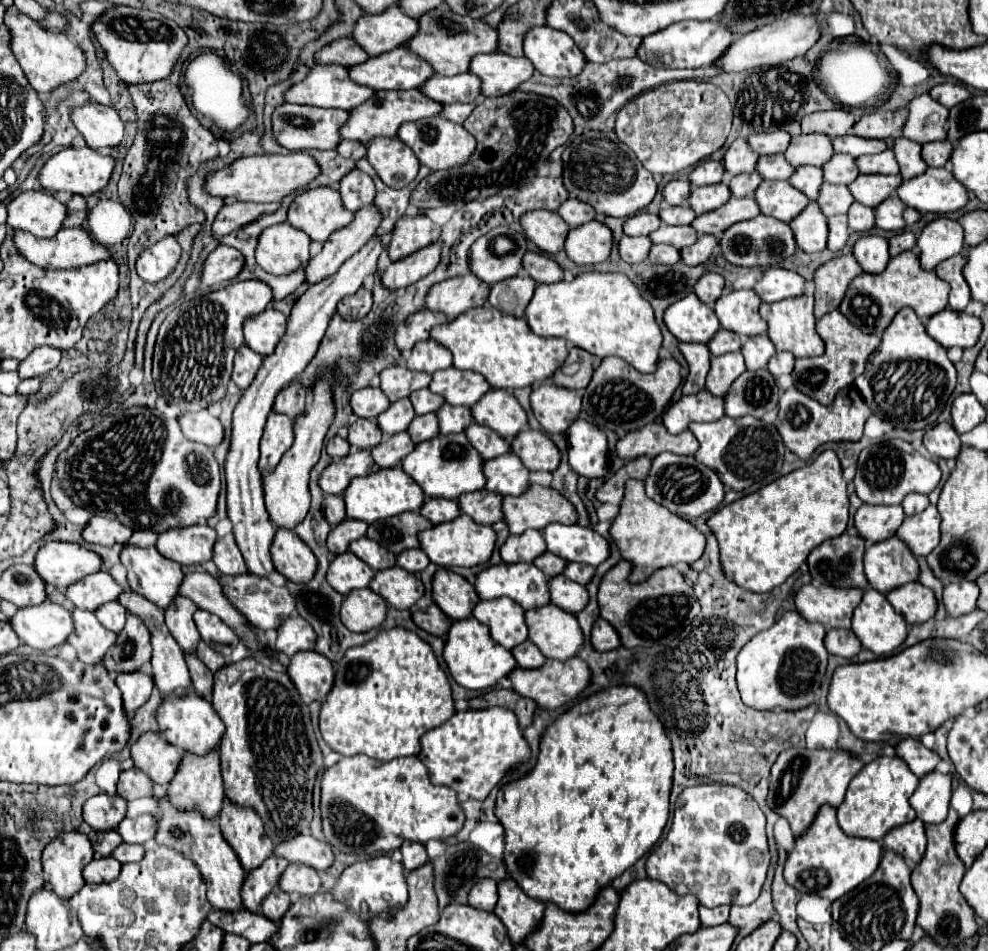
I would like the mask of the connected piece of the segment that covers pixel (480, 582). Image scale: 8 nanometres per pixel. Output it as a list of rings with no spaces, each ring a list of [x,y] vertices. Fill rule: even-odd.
[[[495,564],[481,570],[475,578],[475,590],[481,600],[509,596],[523,610],[549,602],[547,576],[535,564]]]

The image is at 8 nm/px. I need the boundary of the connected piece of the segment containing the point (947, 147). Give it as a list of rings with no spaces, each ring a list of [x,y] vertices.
[[[943,140],[943,142],[935,142],[935,144],[925,144],[923,146],[923,160],[927,166],[945,166],[949,162],[949,156],[953,152],[953,144]]]

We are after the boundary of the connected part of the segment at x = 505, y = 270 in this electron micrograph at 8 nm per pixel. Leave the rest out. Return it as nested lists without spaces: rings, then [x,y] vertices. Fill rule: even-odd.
[[[499,226],[487,232],[485,236],[481,236],[479,240],[475,240],[469,252],[469,270],[479,280],[487,284],[495,284],[515,276],[521,270],[521,258],[525,252],[527,252],[527,242],[523,232],[515,232],[507,226]],[[499,236],[507,236],[513,242],[513,250],[503,256],[495,252],[495,240]]]

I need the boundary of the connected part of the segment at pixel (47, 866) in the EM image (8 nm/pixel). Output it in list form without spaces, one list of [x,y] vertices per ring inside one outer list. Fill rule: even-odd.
[[[63,832],[55,840],[51,840],[43,848],[43,872],[45,872],[45,882],[51,884],[57,896],[61,898],[71,898],[75,892],[79,892],[85,884],[81,870],[93,860],[93,846],[83,832]]]

